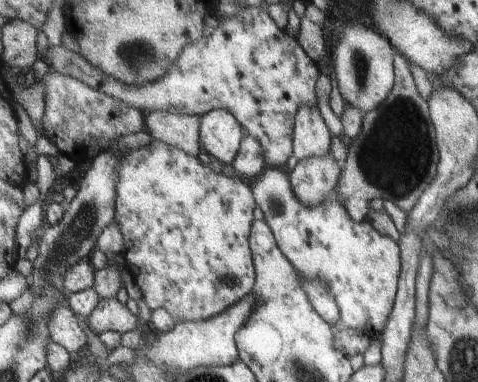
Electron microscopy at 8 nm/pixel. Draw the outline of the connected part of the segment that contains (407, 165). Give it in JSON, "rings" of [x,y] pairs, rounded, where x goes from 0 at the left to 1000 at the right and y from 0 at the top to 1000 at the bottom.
{"rings":[[[831,136],[822,149],[826,173],[826,220],[805,267],[785,288],[762,296],[759,335],[751,361],[732,366],[726,385],[726,406],[720,427],[718,461],[699,505],[722,534],[730,565],[747,581],[764,576],[774,558],[772,529],[785,513],[797,524],[816,524],[847,558],[856,558],[872,534],[877,518],[885,518],[885,503],[897,492],[897,482],[914,466],[914,437],[921,427],[921,398],[910,361],[910,335],[902,314],[897,264],[881,257],[864,194],[856,183],[851,152]]]}

